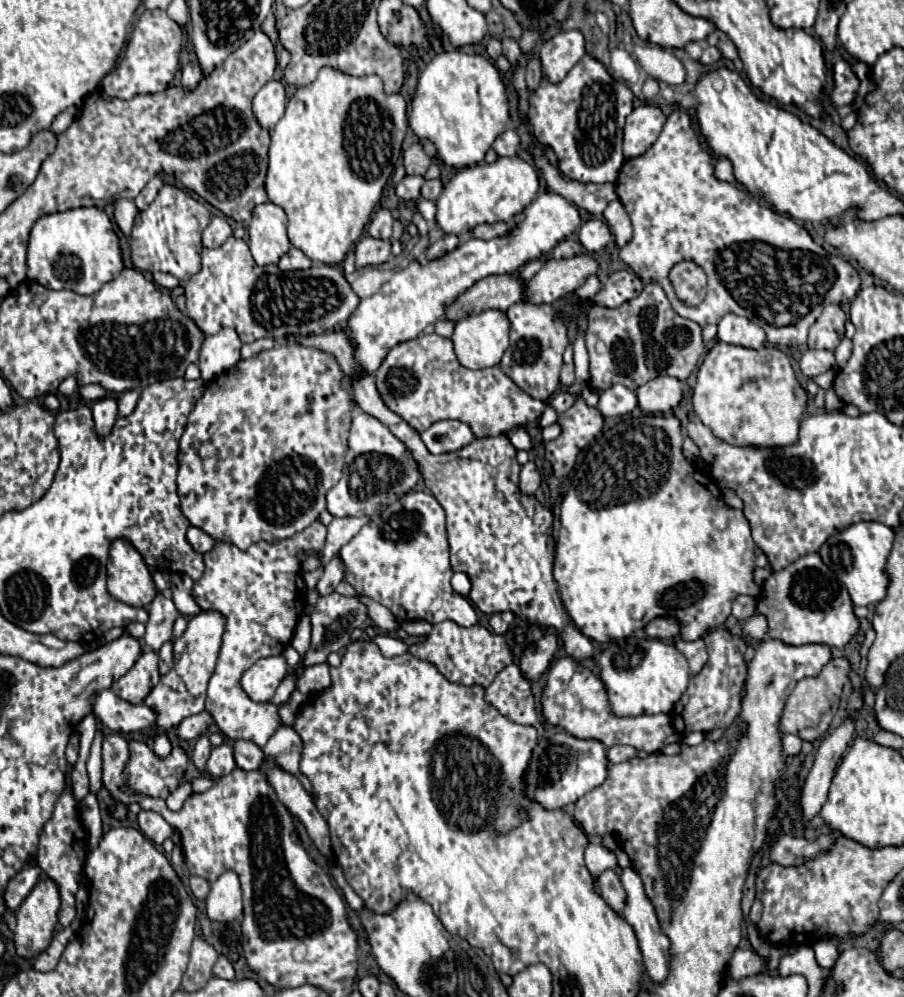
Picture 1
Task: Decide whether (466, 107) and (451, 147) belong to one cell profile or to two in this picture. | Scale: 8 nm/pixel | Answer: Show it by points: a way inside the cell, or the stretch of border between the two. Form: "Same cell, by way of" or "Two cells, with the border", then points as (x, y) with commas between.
Same cell, by way of (461, 152)

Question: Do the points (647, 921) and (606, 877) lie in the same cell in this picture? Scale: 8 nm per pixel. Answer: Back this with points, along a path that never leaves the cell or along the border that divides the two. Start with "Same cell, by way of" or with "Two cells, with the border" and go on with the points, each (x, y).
Two cells, with the border (619, 870), (620, 880), (623, 889), (626, 893), (625, 908), (623, 909), (623, 912), (621, 914)

